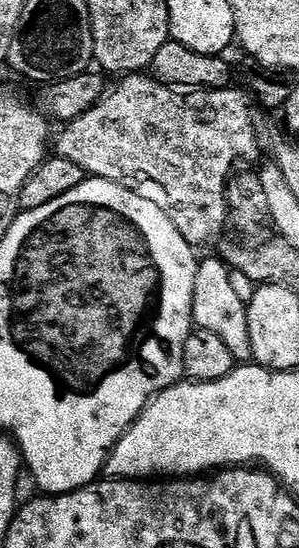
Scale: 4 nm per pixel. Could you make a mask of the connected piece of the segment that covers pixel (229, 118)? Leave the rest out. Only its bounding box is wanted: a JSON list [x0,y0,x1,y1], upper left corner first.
[56,73,258,249]

